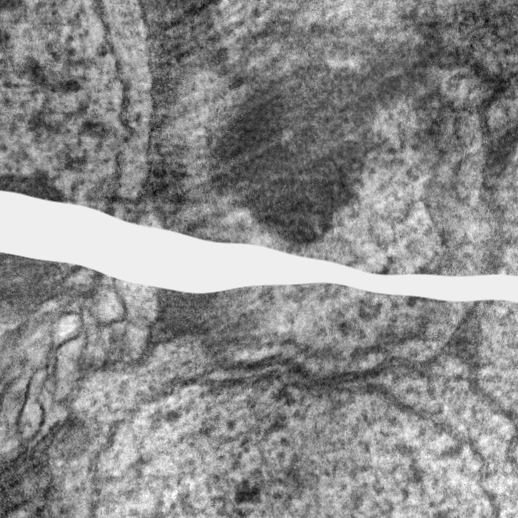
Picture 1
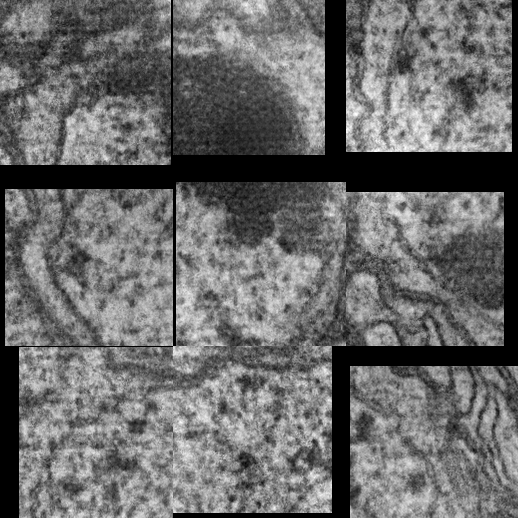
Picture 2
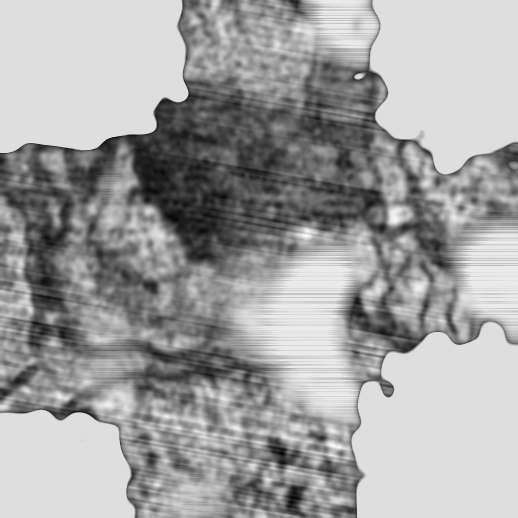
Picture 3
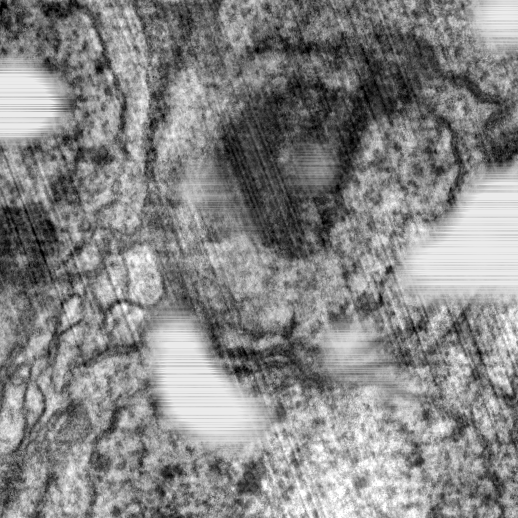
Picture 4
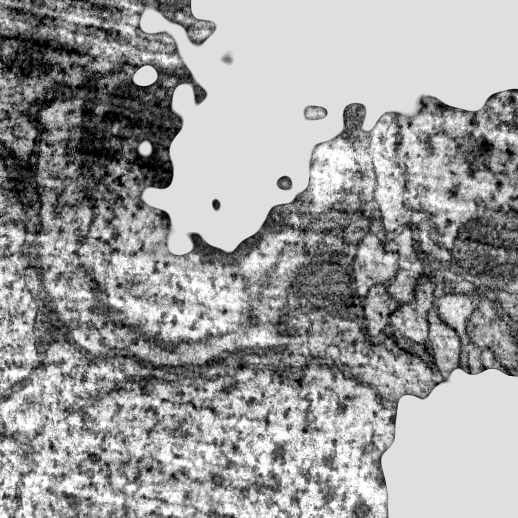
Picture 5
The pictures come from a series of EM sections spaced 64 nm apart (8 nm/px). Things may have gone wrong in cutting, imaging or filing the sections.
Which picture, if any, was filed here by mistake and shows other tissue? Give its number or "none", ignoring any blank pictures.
none

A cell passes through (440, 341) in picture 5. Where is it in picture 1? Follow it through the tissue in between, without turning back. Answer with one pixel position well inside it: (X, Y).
(69, 356)

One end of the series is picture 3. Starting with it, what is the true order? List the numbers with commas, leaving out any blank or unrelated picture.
3, 5, 1, 4, 2

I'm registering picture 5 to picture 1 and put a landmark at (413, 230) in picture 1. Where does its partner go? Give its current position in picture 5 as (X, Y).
(106, 243)

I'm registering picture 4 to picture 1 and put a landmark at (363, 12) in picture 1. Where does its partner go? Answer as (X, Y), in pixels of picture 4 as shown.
(359, 33)

